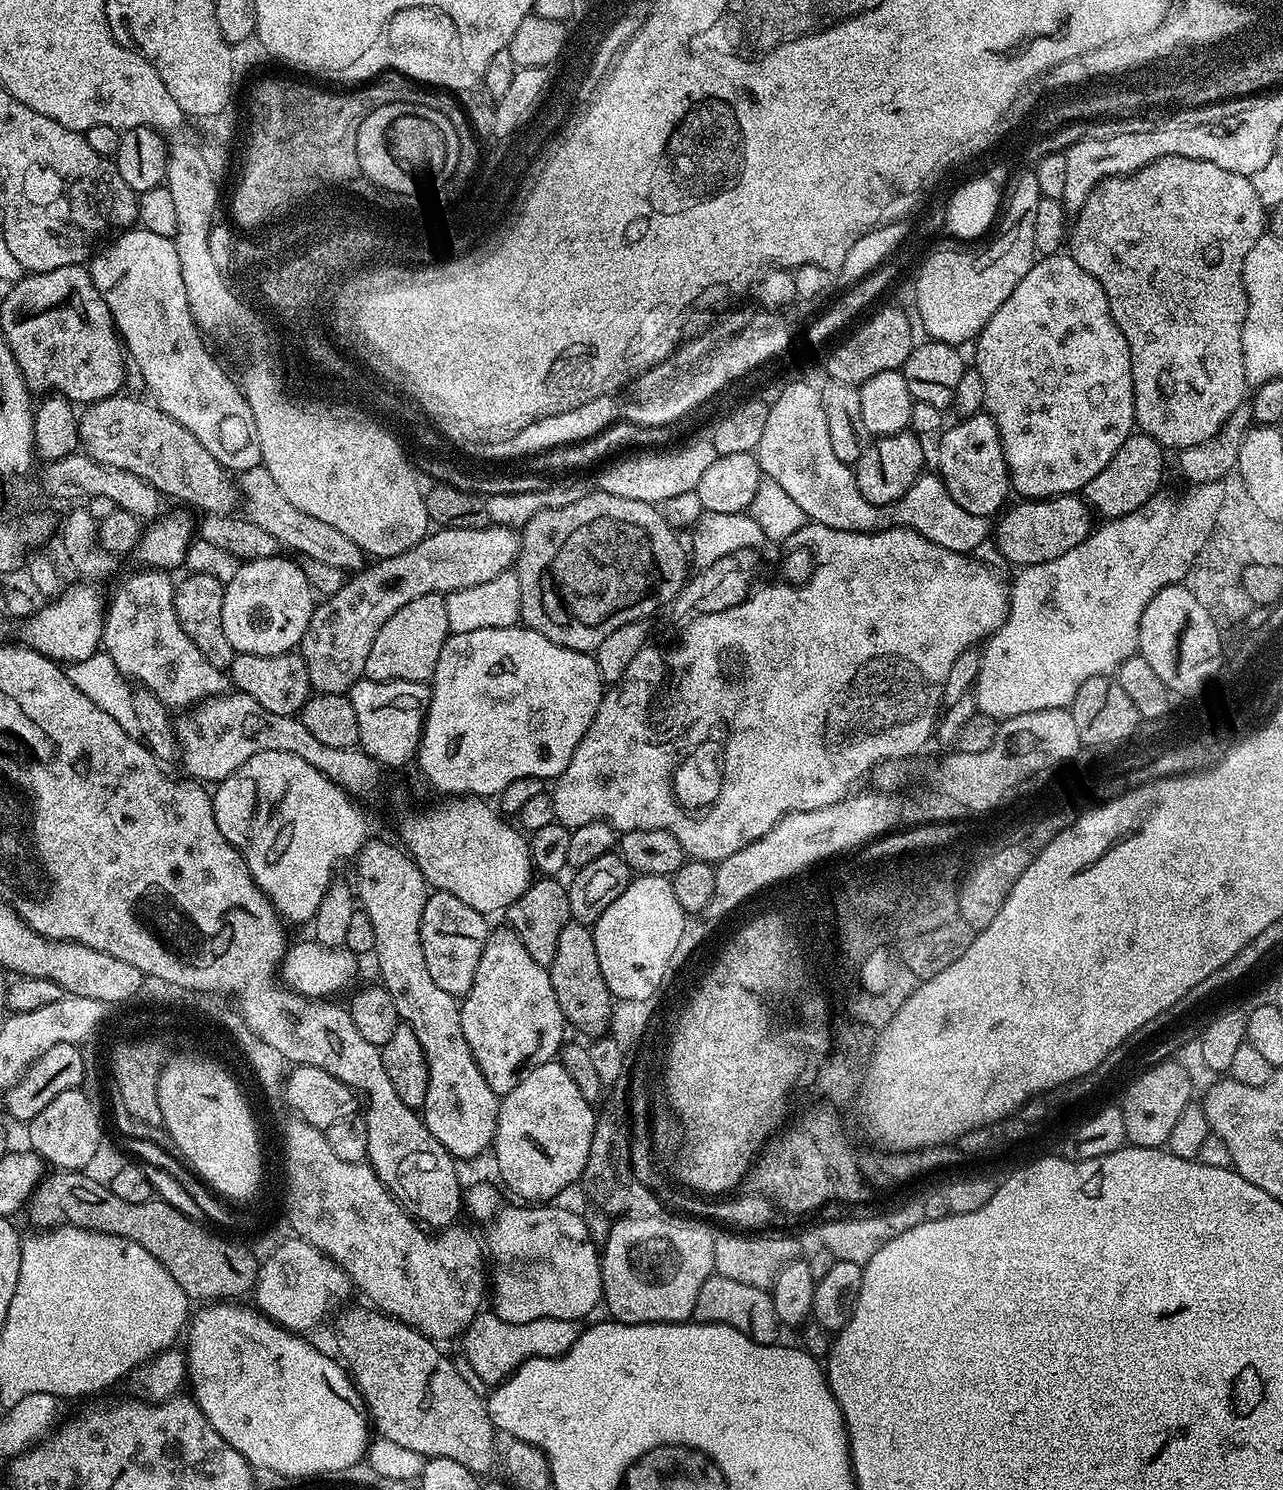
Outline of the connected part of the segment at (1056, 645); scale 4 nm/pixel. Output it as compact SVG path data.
M1209 480L1189 487L1189 492L1181 500L1167 500L1164 494L1157 494L1145 502L1138 510L1120 516L1117 520L1105 519L1101 523L1104 524L1101 528L1100 525L1093 527L1092 531L1088 533L1088 537L1078 546L1074 546L1074 550L1066 550L1066 554L1062 554L1050 562L1023 565L1017 571L1020 573L1017 574L1016 581L1011 581L1010 584L1008 615L1004 617L1004 623L991 636L987 637L986 643L980 652L980 669L974 685L976 707L979 715L989 716L997 720L997 722L1001 722L1014 718L1016 715L1030 714L1032 711L1050 710L1051 708L1067 709L1074 702L1074 694L1078 694L1078 686L1082 686L1082 682L1086 682L1086 678L1107 676L1115 673L1122 661L1137 655L1140 647L1142 614L1146 610L1146 606L1150 606L1150 598L1154 598L1154 594L1158 594L1166 586L1181 583L1185 579L1189 566L1195 562L1200 551L1203 550L1208 540L1217 531L1219 511L1222 508L1222 500L1226 495L1224 486L1219 480Z

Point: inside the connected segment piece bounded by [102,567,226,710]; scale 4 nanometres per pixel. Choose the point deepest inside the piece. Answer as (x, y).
(142, 635)

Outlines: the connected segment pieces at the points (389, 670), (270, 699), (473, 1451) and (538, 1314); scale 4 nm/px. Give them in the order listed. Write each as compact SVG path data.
M441 593L422 594L414 602L406 602L374 638L370 658L366 658L364 676L369 680L423 680L431 681L438 666L438 654L449 638L446 618L446 599Z
M296 650L273 656L238 652L226 672L235 691L254 698L254 702L258 702L258 706L266 706L270 714L295 716L314 692L306 662Z
M345 1307L335 1319L337 1318L336 1328L340 1331L340 1340L344 1343L340 1348L341 1354L344 1355L343 1363L352 1377L352 1383L356 1385L357 1392L360 1393L375 1431L377 1428L380 1431L377 1433L383 1439L398 1442L398 1446L414 1450L425 1458L450 1458L477 1474L490 1471L492 1463L495 1460L497 1463L498 1460L498 1432L493 1427L492 1419L488 1417L485 1397L470 1390L469 1383L458 1374L455 1363L451 1359L448 1361L436 1349L439 1347L427 1336L379 1310L363 1307Z
M481 1182L471 1185L462 1196L463 1207L474 1219L493 1219L492 1229L488 1232L488 1244L486 1240L486 1252L490 1257L491 1311L498 1318L515 1324L534 1322L538 1318L583 1321L583 1316L588 1316L596 1307L601 1307L604 1295L600 1252L597 1241L595 1244L588 1233L587 1222L568 1208L552 1208L556 1206L500 1208L499 1191L501 1189L495 1183Z

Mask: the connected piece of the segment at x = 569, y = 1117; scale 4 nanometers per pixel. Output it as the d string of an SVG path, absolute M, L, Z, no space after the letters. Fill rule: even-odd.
M559 1059L551 1060L545 1064L537 1064L536 1067L527 1069L521 1076L518 1086L514 1086L514 1090L510 1090L500 1101L500 1109L498 1110L498 1122L496 1123L496 1136L492 1139L491 1151L494 1153L496 1160L496 1171L498 1180L505 1189L509 1188L516 1196L521 1196L524 1202L552 1202L555 1196L560 1196L572 1183L579 1181L584 1175L584 1167L586 1166L586 1158L590 1154L590 1142L594 1138L594 1126L596 1125L597 1109L586 1098L582 1098L582 1090L578 1090L578 1086L574 1083L574 1078L570 1078L570 1074L566 1074L566 1070L561 1066Z

